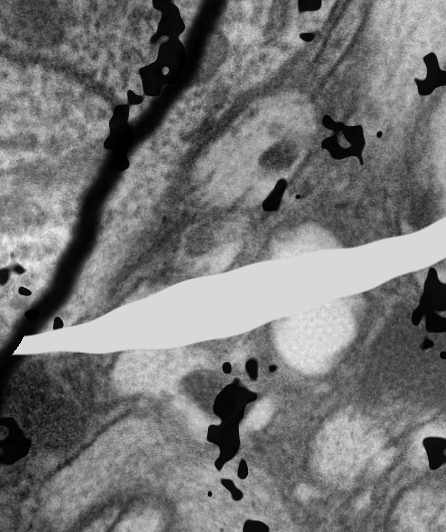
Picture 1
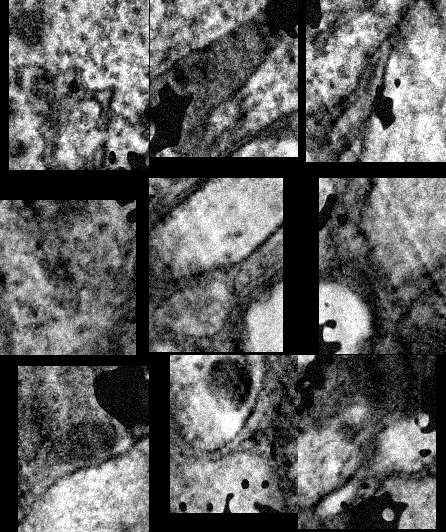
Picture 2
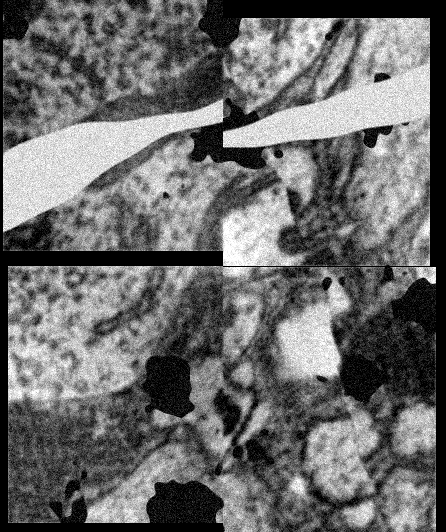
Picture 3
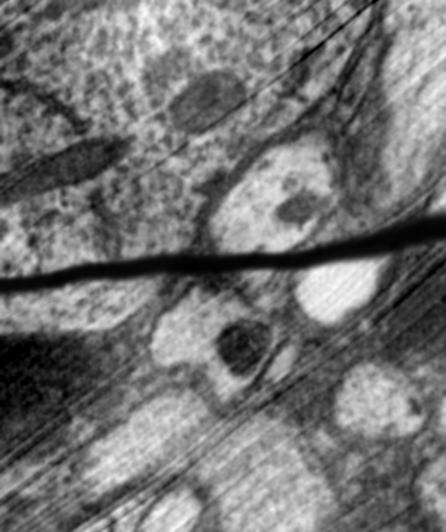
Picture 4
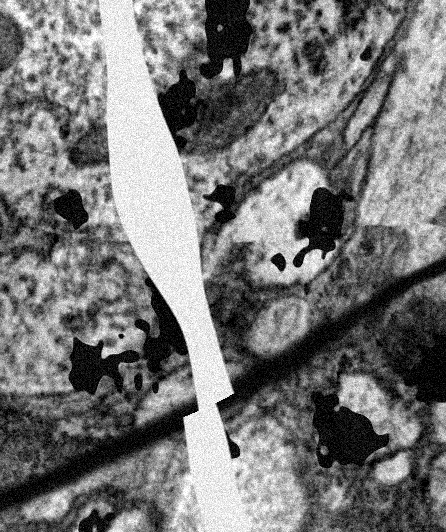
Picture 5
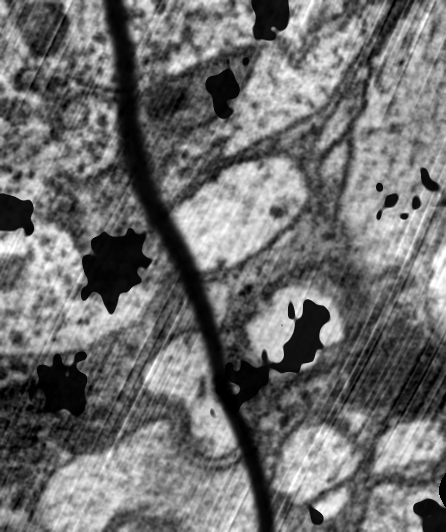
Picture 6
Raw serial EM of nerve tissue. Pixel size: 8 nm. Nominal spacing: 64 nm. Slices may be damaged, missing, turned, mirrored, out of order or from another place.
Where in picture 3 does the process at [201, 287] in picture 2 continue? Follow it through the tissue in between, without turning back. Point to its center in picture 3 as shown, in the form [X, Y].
[233, 325]

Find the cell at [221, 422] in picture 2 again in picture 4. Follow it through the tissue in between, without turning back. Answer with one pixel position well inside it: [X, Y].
[213, 327]

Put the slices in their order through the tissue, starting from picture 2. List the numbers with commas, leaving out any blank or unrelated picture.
2, 6, 5, 3, 1, 4

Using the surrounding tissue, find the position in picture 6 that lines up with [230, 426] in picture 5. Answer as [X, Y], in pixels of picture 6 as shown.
[227, 455]

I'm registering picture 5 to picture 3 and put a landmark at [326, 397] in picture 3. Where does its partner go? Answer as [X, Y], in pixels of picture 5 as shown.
[352, 345]

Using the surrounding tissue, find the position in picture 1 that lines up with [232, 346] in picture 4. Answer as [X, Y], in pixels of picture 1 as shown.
[204, 386]

